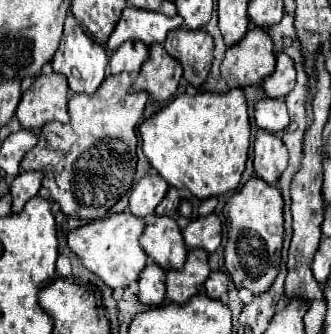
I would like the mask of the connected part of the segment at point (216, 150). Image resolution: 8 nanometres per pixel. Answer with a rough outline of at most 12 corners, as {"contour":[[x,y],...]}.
{"contour":[[241,88],[179,94],[139,126],[169,188],[155,214],[185,228],[239,186]]}

